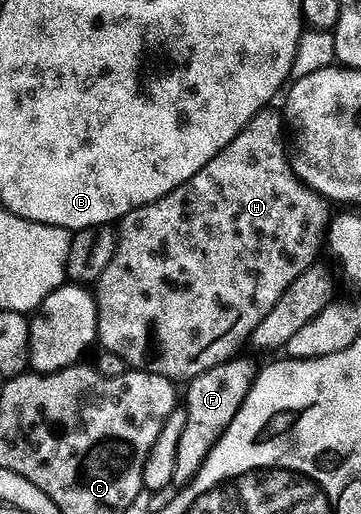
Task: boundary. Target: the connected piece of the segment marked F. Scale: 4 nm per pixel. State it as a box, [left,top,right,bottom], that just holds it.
[173,357,254,488]

